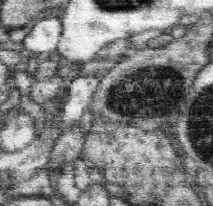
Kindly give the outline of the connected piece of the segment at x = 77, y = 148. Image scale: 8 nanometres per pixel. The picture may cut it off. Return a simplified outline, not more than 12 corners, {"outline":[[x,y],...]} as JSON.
{"outline":[[84,130],[62,131],[53,145],[46,167],[75,160],[84,149]]}

